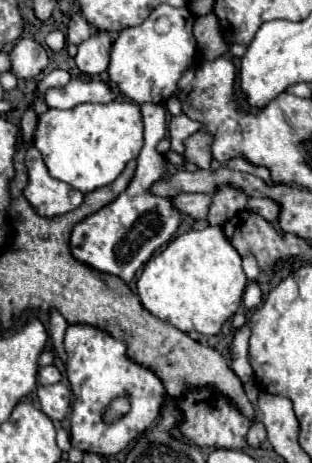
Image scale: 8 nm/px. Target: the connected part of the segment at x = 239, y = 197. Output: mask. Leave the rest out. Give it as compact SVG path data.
M223 188L213 192L213 204L209 210L209 224L211 226L223 226L233 214L245 208L247 196L243 192L237 192L233 188Z

